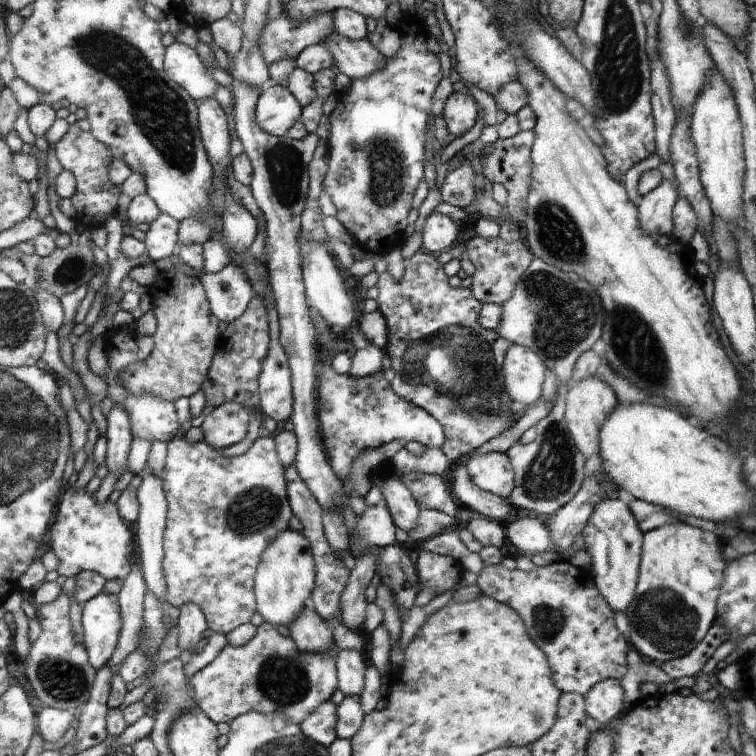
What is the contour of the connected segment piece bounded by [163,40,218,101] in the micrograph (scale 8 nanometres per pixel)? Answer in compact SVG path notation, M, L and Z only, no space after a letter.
M175 40L166 47L166 60L163 65L171 78L197 101L206 100L216 92L218 84L206 72L194 48Z

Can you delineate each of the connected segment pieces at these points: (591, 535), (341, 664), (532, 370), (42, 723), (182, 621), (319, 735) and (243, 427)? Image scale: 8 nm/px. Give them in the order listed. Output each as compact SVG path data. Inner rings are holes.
M605 497L596 506L588 524L582 531L585 551L590 554L596 588L612 606L612 610L625 611L635 600L643 556L644 532L629 506L620 499Z
M341 650L337 660L339 688L344 696L360 696L364 686L366 662L358 650Z
M511 344L504 362L506 383L512 398L519 404L534 404L540 398L544 380L544 361L528 347Z
M44 706L39 715L39 730L46 742L58 742L70 728L78 725L78 718L73 711Z
M194 603L179 607L180 614L177 620L178 648L180 652L190 650L196 652L196 645L203 638L203 633L208 629L202 609Z
M324 701L310 717L299 724L308 738L326 747L329 747L337 738L336 725L337 706L330 701Z
M224 402L222 406L215 406L204 418L201 428L204 442L210 443L216 450L223 450L244 440L248 430L248 412L240 403Z

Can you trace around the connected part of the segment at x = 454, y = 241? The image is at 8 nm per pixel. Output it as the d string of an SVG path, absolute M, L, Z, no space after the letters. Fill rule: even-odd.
M432 212L422 230L422 246L428 253L438 255L454 250L460 242L458 235L459 230L456 222L440 212Z

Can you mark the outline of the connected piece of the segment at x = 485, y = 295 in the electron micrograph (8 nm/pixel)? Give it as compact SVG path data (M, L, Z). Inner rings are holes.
M475 236L463 243L463 246L475 268L470 290L483 304L494 303L502 306L510 300L515 286L522 280L523 274L530 268L535 257L523 238L509 243L500 236L490 240Z

